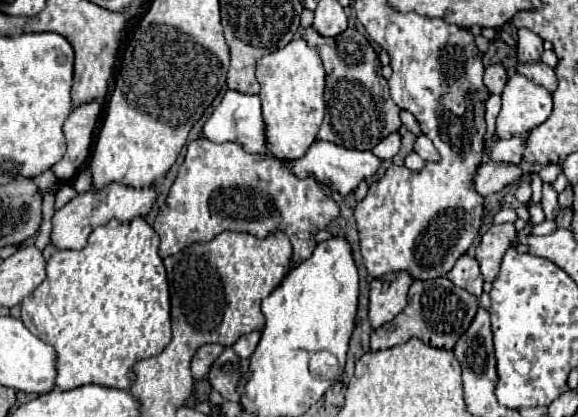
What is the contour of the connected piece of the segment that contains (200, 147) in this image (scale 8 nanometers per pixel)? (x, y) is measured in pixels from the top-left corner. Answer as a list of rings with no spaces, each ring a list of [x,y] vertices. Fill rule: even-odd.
[[[197,139],[189,143],[179,175],[169,191],[167,207],[155,219],[161,237],[159,257],[179,253],[185,245],[209,241],[221,231],[245,231],[267,237],[273,229],[287,231],[293,245],[293,261],[299,263],[315,249],[315,231],[331,223],[339,207],[329,199],[313,177],[297,179],[281,161],[251,155],[237,143],[213,143]]]

